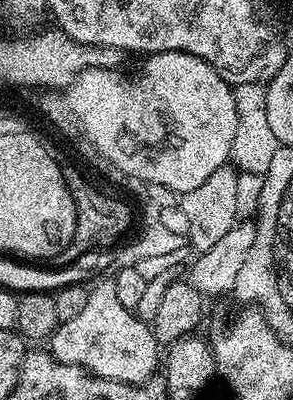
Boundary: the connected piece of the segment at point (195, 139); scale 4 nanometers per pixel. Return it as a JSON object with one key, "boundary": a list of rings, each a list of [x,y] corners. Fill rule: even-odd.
{"boundary":[[[178,51],[153,53],[145,56],[143,61],[144,66],[137,73],[124,73],[125,71],[120,69],[87,69],[82,71],[79,77],[66,89],[66,104],[70,109],[76,109],[80,121],[84,121],[84,125],[88,125],[88,133],[92,133],[92,141],[96,141],[96,145],[100,145],[99,148],[104,149],[104,153],[108,153],[108,157],[111,157],[113,170],[121,169],[122,172],[137,177],[138,180],[142,181],[141,183],[162,184],[172,189],[175,194],[183,195],[194,191],[194,187],[200,186],[208,176],[214,175],[214,171],[218,171],[218,167],[229,164],[231,143],[238,126],[238,111],[235,110],[233,86],[224,81],[222,75],[218,75],[218,71],[214,71],[214,67],[210,67],[210,63],[206,63],[189,53],[179,53]]]}

